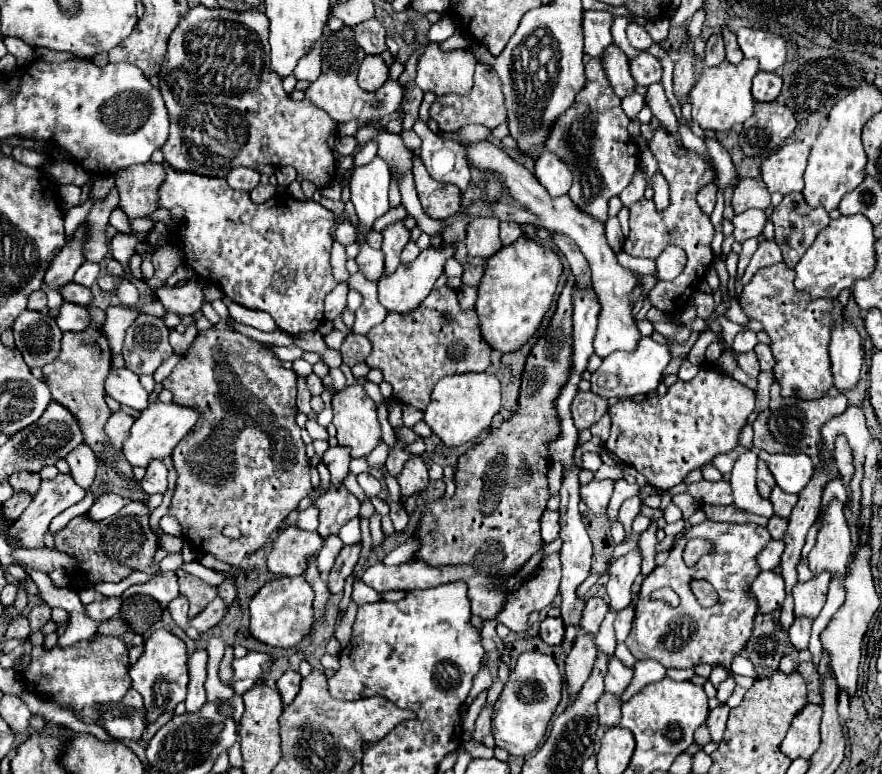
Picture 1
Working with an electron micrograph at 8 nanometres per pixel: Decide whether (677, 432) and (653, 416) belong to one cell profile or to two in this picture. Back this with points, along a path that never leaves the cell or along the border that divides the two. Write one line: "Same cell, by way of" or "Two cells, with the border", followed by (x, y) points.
Same cell, by way of (664, 427)

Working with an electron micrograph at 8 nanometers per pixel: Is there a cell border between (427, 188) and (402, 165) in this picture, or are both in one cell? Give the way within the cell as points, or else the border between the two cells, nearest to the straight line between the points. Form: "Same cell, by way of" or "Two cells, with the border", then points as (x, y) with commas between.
Two cells, with the border (418, 155), (413, 160), (413, 174), (415, 184), (417, 185), (418, 197), (426, 215), (435, 220), (444, 220), (450, 218), (454, 213), (460, 212)

